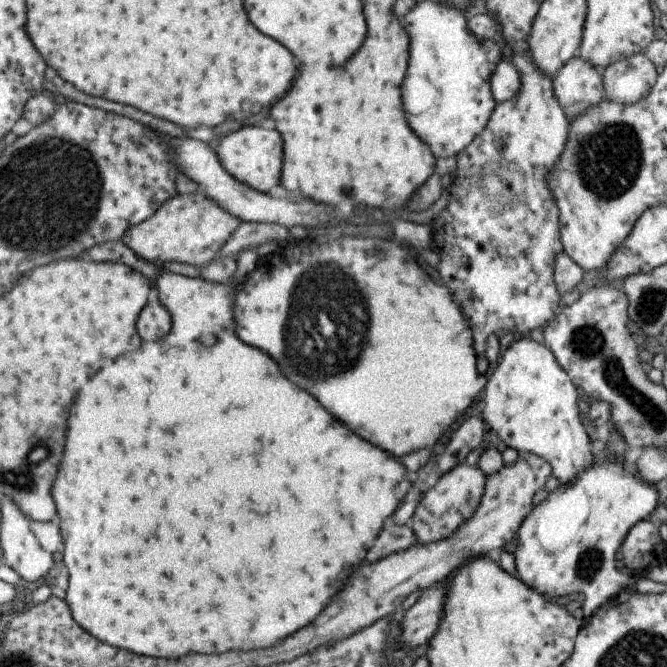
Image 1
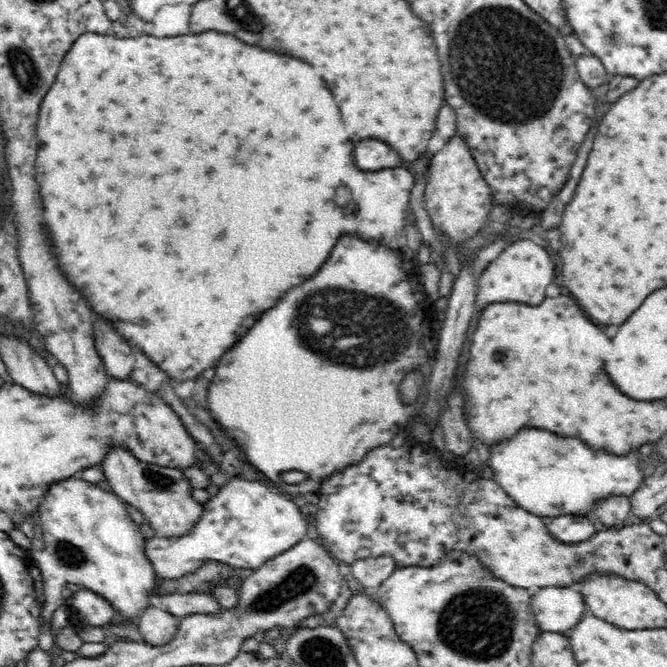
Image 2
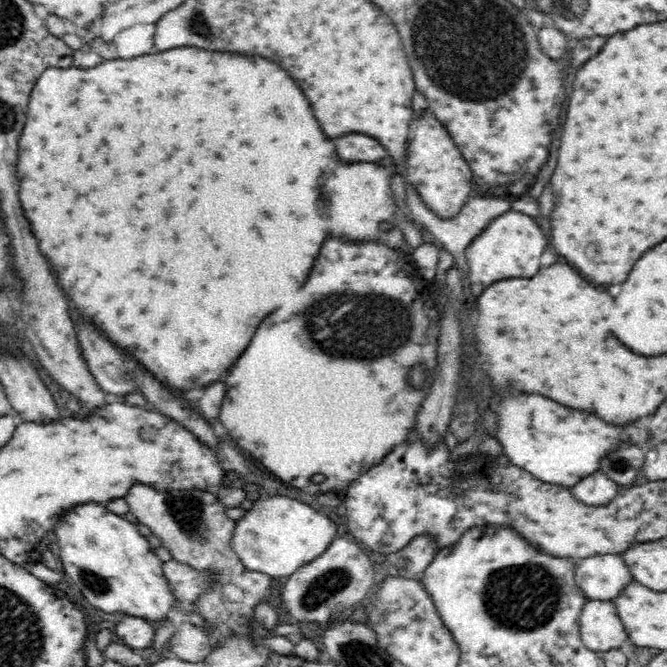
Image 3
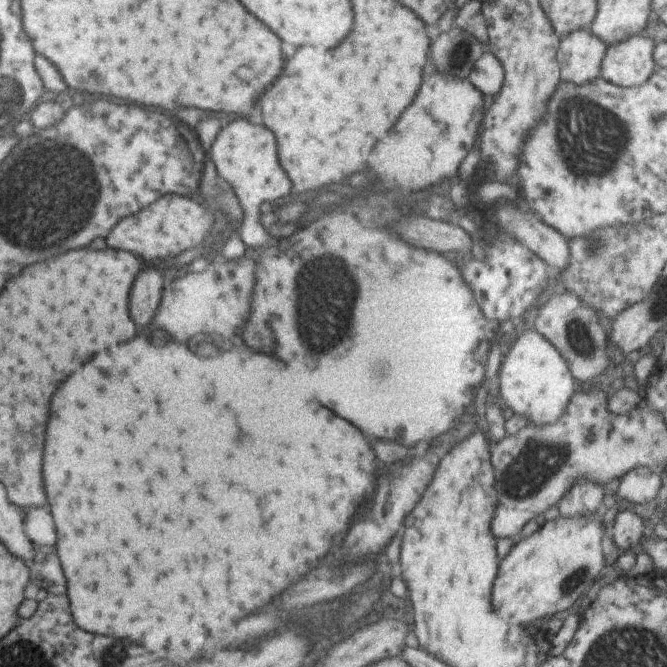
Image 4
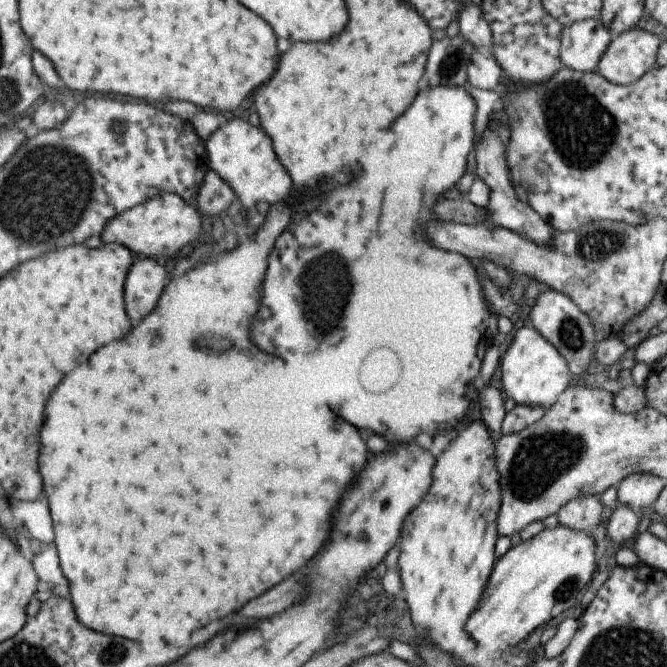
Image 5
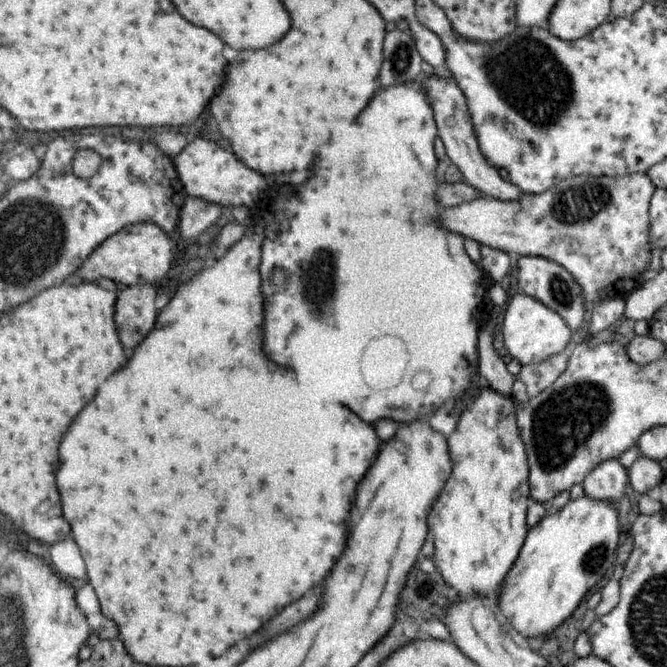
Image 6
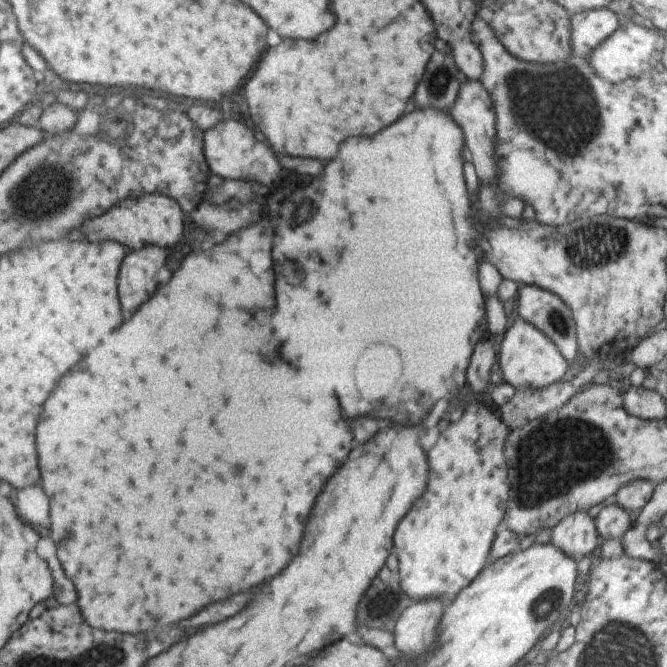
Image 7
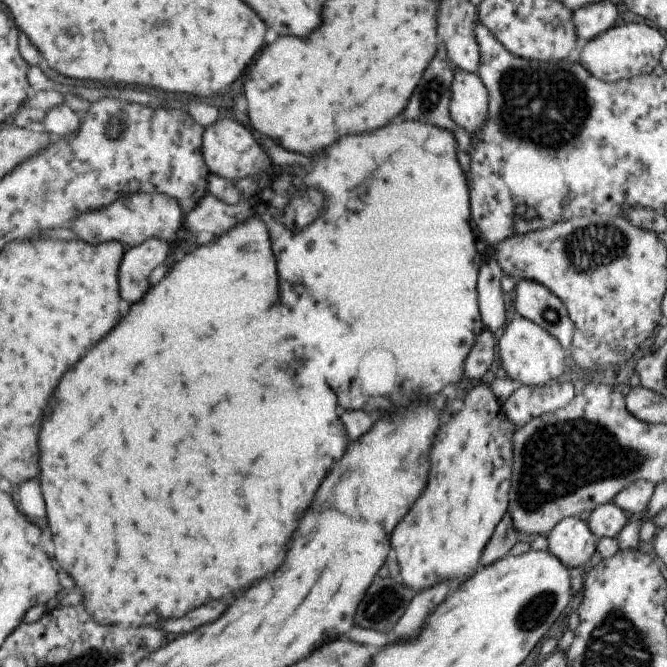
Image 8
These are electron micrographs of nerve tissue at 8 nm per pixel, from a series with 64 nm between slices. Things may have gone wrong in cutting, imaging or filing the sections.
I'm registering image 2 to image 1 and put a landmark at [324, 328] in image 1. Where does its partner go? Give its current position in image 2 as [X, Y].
[340, 325]

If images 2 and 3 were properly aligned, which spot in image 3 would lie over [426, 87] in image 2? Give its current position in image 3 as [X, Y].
[393, 77]

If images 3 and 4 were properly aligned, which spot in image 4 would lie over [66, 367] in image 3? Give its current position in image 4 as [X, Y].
[365, 601]

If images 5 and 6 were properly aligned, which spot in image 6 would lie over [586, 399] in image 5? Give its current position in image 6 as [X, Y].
[593, 357]

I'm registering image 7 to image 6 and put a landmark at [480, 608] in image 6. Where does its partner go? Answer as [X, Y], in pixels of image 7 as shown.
[434, 628]

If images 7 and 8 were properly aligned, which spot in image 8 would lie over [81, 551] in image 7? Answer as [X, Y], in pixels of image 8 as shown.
[81, 551]

